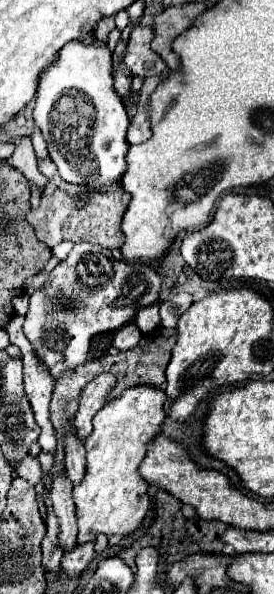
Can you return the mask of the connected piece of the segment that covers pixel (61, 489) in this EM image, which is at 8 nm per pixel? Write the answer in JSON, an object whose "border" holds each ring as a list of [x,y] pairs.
{"border":[[[59,475],[51,489],[53,509],[61,523],[59,543],[65,551],[77,543],[77,517],[75,517],[75,503],[73,503],[71,491],[73,491],[73,485],[67,481],[65,475]]]}

